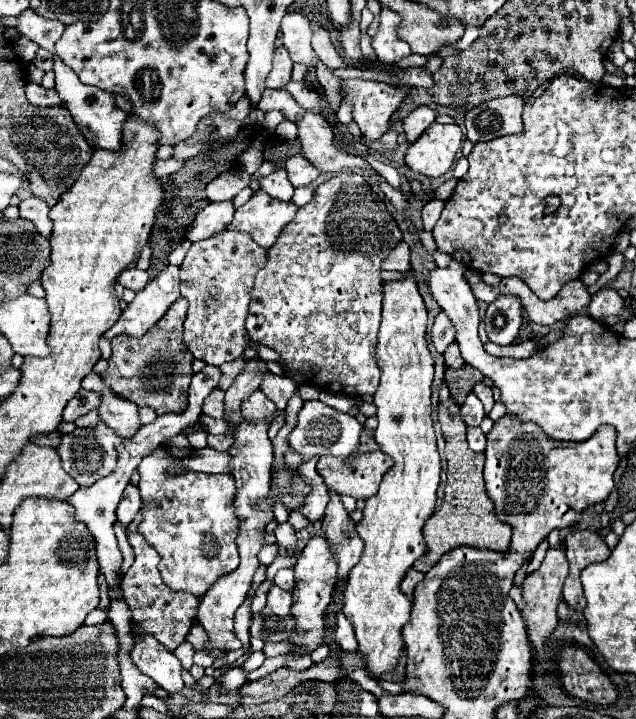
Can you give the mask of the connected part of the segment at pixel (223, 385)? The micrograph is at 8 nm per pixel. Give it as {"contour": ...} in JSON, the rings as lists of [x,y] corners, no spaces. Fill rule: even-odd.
{"contour":[[[237,358],[237,360],[233,360],[233,362],[223,364],[223,366],[221,366],[221,380],[219,380],[217,388],[219,388],[219,390],[227,390],[227,388],[231,386],[231,382],[235,380],[235,376],[243,370],[243,366],[245,366],[245,360],[243,360],[243,358]]]}

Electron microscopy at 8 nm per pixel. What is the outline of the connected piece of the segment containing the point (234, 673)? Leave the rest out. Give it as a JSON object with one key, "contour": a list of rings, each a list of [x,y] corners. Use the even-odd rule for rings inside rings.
{"contour":[[[237,666],[237,668],[231,668],[231,670],[223,676],[223,686],[221,686],[221,690],[223,690],[223,692],[239,690],[245,682],[247,682],[247,672],[245,672],[241,666]]]}

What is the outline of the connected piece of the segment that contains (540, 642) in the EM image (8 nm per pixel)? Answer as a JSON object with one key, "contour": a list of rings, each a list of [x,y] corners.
{"contour":[[[563,548],[549,550],[541,568],[537,572],[533,572],[531,576],[527,576],[521,586],[525,602],[527,602],[527,606],[521,614],[527,622],[527,636],[531,640],[533,652],[539,652],[545,646],[545,640],[551,636],[553,628],[557,626],[557,604],[561,600],[561,590],[563,590],[563,582],[567,578],[567,572],[569,572],[569,562],[565,558],[565,550]]]}

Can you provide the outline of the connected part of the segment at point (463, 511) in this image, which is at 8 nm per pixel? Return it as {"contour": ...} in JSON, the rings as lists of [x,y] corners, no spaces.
{"contour":[[[451,398],[437,406],[437,416],[441,422],[441,430],[445,434],[447,484],[445,484],[443,504],[425,522],[423,536],[427,542],[437,542],[439,556],[443,556],[445,552],[457,546],[473,546],[473,548],[505,552],[511,542],[511,526],[497,520],[493,502],[489,500],[485,492],[485,482],[483,482],[485,456],[471,452],[471,448],[467,446],[467,440],[465,440],[467,426],[459,414],[459,406]]]}

